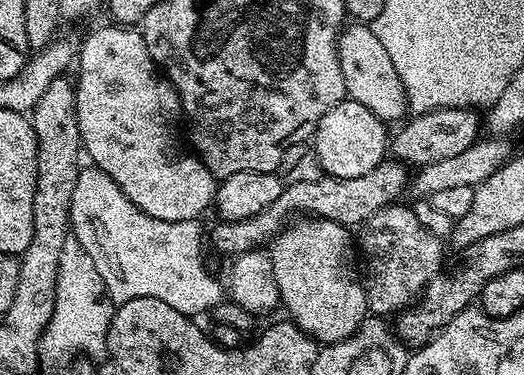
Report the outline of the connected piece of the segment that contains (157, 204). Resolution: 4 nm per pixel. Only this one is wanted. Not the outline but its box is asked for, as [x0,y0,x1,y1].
[74,23,217,221]

